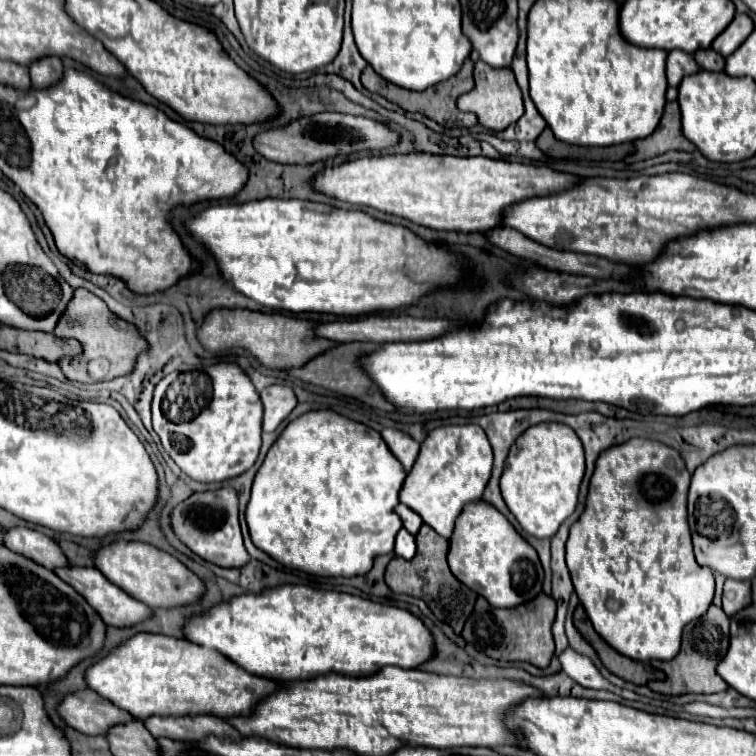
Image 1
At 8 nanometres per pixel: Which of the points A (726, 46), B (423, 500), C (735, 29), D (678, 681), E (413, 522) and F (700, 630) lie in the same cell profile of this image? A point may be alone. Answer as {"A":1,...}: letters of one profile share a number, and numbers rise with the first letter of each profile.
{"A":1,"B":2,"C":1,"D":3,"E":4,"F":3}

